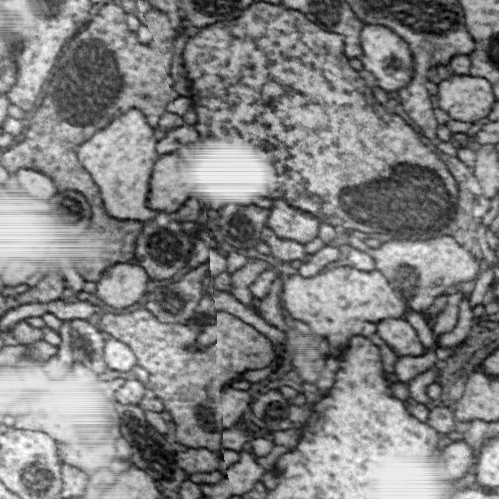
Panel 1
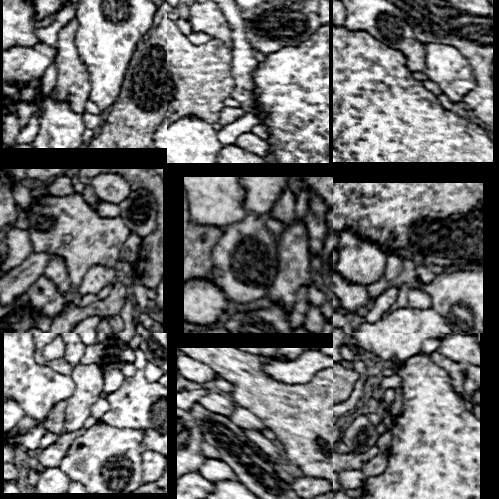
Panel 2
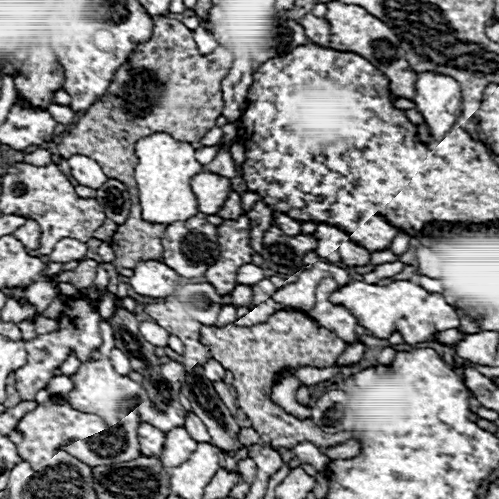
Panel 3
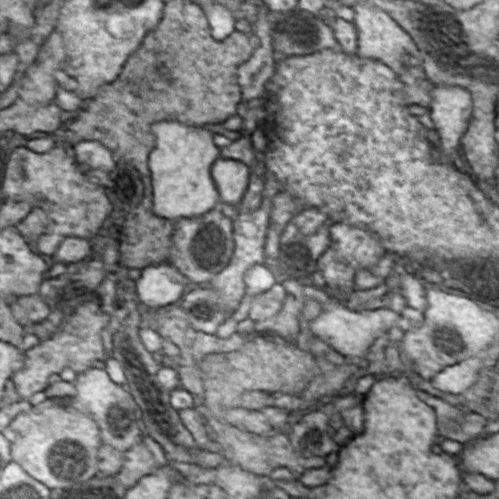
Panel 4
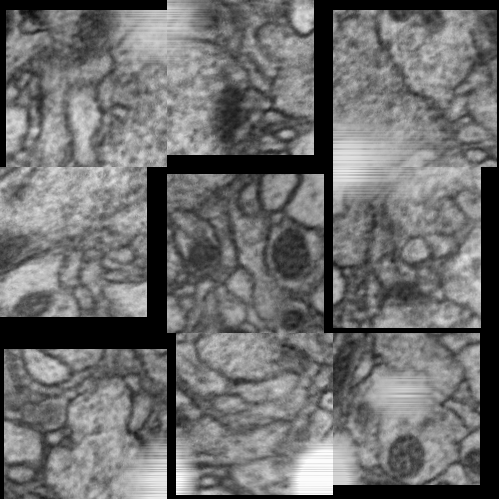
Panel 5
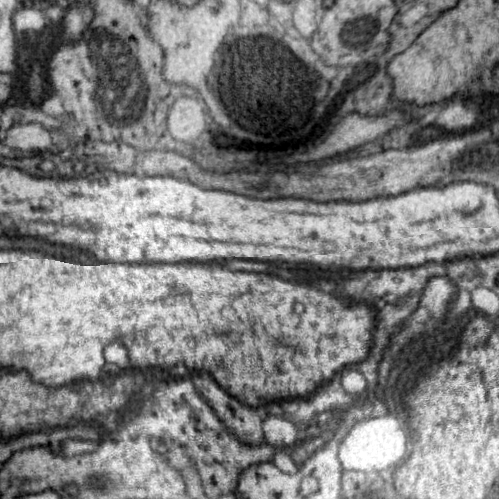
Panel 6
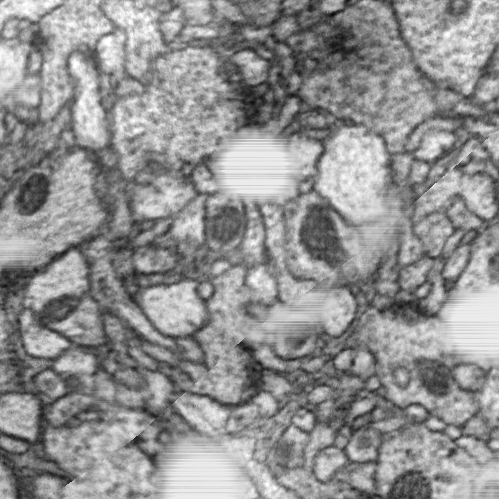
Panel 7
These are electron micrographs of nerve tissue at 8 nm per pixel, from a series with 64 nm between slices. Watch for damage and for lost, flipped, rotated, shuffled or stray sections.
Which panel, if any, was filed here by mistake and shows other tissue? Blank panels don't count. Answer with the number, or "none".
6

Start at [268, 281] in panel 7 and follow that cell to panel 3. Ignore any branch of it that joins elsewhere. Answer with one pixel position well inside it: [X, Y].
[249, 274]

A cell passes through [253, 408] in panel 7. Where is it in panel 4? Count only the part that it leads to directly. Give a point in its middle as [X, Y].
[278, 417]

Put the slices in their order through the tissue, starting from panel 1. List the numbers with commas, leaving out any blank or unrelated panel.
1, 2, 3, 4, 5, 7

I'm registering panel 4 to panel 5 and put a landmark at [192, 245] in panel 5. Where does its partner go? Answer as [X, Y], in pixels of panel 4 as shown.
[309, 242]

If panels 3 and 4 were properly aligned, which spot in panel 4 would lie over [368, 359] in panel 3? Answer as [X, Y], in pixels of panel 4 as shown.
[346, 388]

